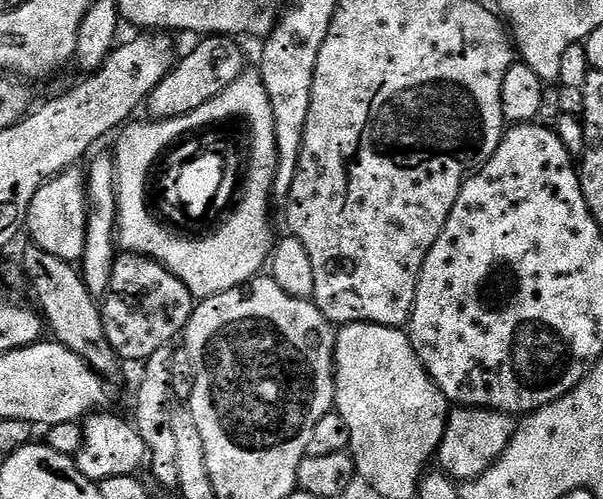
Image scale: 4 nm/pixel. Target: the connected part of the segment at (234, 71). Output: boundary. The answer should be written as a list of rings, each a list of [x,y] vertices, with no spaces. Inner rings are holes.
[[[205,36],[200,44],[189,56],[184,56],[175,61],[171,70],[154,86],[154,90],[148,95],[146,109],[152,120],[169,120],[170,118],[182,118],[210,102],[210,98],[218,98],[226,86],[240,79],[246,70],[244,64],[244,52],[239,48],[235,39],[227,36]]]

